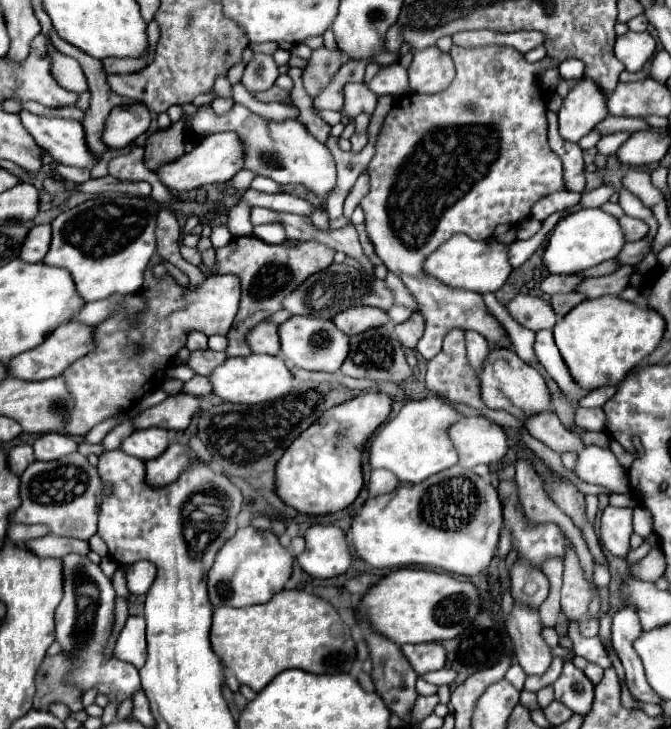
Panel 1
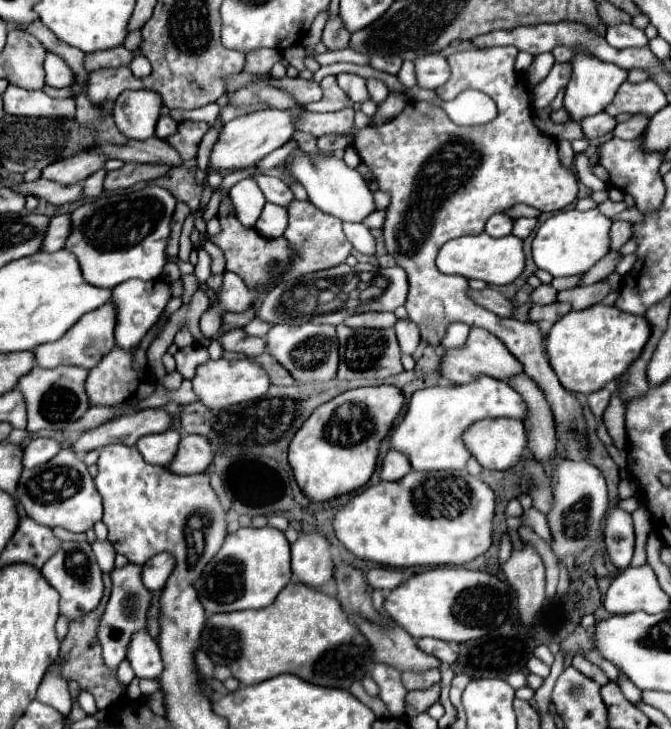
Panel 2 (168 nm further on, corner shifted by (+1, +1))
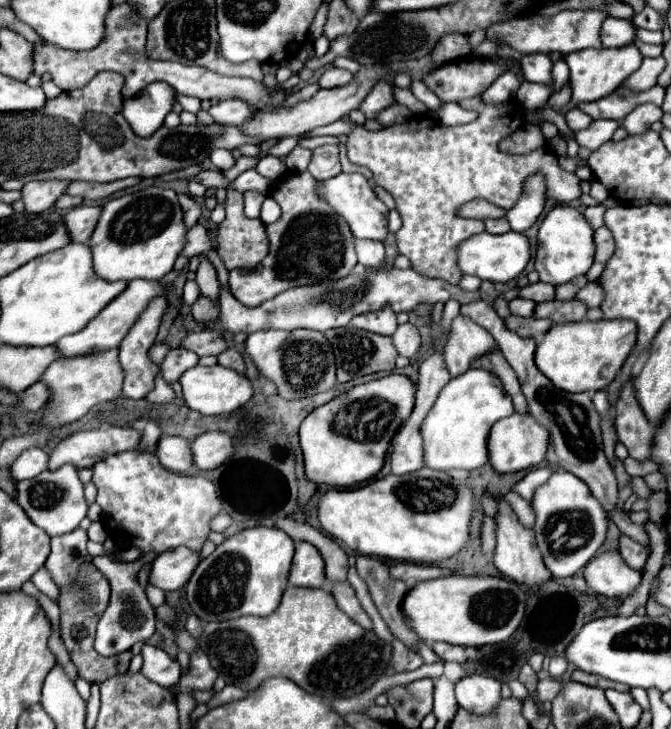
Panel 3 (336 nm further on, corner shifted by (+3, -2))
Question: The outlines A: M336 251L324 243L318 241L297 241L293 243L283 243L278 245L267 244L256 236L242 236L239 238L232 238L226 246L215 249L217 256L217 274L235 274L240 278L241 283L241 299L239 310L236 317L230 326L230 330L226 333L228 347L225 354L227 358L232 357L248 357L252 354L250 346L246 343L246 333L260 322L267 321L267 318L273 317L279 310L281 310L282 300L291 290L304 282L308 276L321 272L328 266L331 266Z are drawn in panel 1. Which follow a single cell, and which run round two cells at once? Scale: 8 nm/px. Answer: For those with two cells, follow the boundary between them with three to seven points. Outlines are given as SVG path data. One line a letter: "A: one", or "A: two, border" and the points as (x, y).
A: one

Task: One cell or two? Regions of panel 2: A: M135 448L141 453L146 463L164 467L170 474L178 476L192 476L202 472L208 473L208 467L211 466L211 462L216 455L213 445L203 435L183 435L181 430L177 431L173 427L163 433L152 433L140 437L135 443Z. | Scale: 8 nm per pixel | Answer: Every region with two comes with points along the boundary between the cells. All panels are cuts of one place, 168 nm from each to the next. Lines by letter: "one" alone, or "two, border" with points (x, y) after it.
A: two, border (183, 435), (178, 440), (172, 459), (163, 466)

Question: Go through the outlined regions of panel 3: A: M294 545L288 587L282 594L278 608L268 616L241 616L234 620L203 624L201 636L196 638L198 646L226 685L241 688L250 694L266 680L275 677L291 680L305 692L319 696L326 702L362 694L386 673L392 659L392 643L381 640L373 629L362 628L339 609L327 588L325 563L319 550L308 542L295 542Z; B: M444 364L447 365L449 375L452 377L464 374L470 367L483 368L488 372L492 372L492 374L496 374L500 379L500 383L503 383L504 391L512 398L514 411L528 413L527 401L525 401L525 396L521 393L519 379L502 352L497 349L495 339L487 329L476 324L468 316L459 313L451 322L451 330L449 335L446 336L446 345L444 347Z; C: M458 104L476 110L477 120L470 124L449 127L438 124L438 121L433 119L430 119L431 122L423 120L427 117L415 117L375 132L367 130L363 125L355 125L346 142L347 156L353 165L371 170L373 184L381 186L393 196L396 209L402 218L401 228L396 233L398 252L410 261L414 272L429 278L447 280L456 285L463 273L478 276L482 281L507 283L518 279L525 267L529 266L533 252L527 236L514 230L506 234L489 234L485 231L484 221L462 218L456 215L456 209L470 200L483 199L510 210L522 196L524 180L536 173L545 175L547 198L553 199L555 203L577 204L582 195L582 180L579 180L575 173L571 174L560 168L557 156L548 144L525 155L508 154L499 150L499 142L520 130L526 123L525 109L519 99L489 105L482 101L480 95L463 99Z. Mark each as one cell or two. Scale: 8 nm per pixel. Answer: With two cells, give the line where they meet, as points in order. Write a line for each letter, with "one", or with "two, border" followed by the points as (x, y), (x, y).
A: two, border (288, 585), (314, 588), (323, 586), (326, 588)
B: two, border (496, 349), (479, 355), (470, 366)
C: two, border (484, 231), (471, 235), (456, 249), (455, 254), (457, 257), (455, 262), (462, 273)

